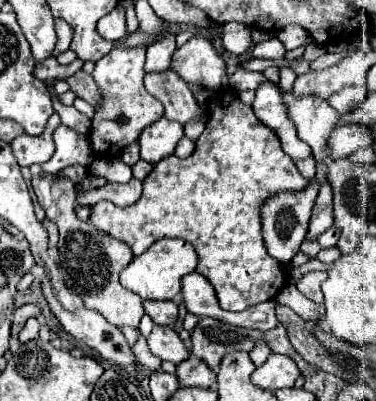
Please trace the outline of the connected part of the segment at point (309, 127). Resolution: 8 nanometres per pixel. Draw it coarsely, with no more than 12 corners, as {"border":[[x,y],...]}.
{"border":[[281,97],[299,139],[323,153],[339,113],[321,97]]}

